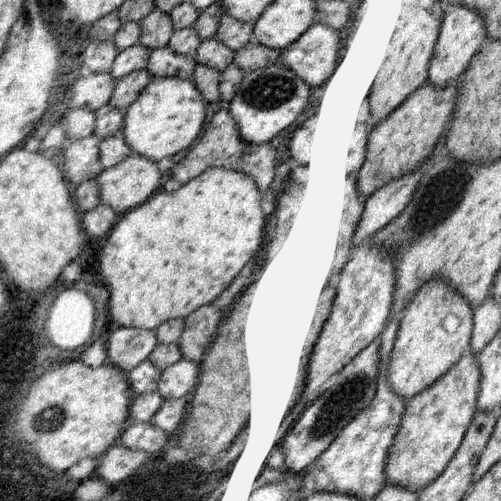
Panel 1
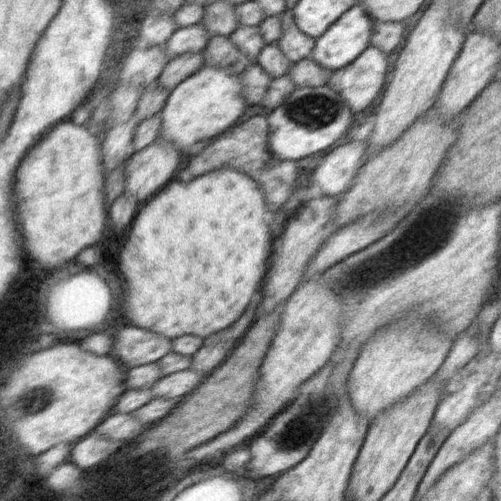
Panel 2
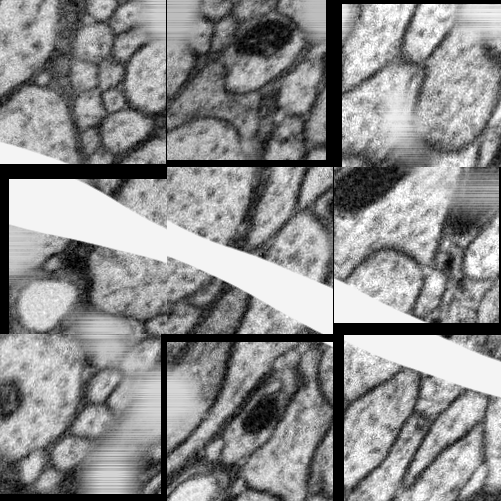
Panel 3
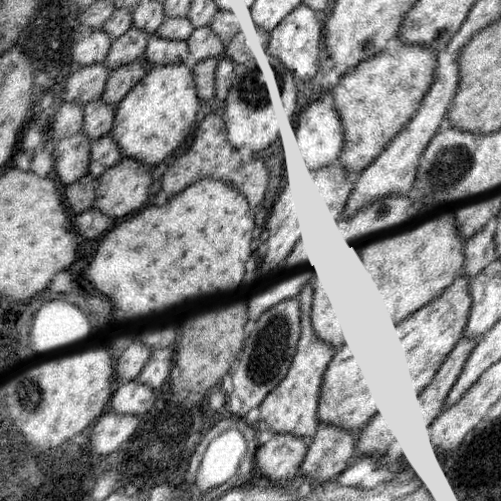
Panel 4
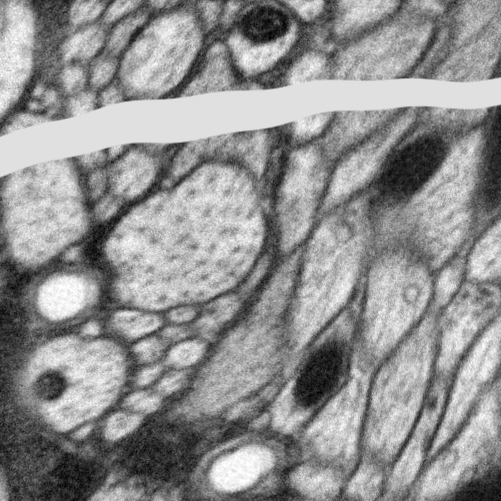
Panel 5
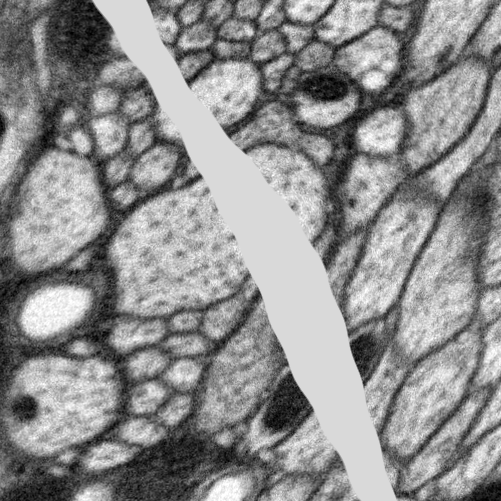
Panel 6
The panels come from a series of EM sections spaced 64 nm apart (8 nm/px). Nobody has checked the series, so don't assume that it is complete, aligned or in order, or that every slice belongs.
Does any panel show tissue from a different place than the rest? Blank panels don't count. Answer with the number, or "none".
none

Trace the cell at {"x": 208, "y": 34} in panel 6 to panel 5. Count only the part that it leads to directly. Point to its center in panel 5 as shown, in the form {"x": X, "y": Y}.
{"x": 129, "y": 2}

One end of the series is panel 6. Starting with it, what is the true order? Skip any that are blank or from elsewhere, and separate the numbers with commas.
6, 4, 5, 1, 2, 3

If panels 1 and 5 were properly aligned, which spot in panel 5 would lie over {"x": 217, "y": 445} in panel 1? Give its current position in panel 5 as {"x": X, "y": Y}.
{"x": 211, "y": 413}

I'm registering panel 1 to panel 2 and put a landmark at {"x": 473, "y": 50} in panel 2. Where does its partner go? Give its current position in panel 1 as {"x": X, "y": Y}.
{"x": 450, "y": 30}

